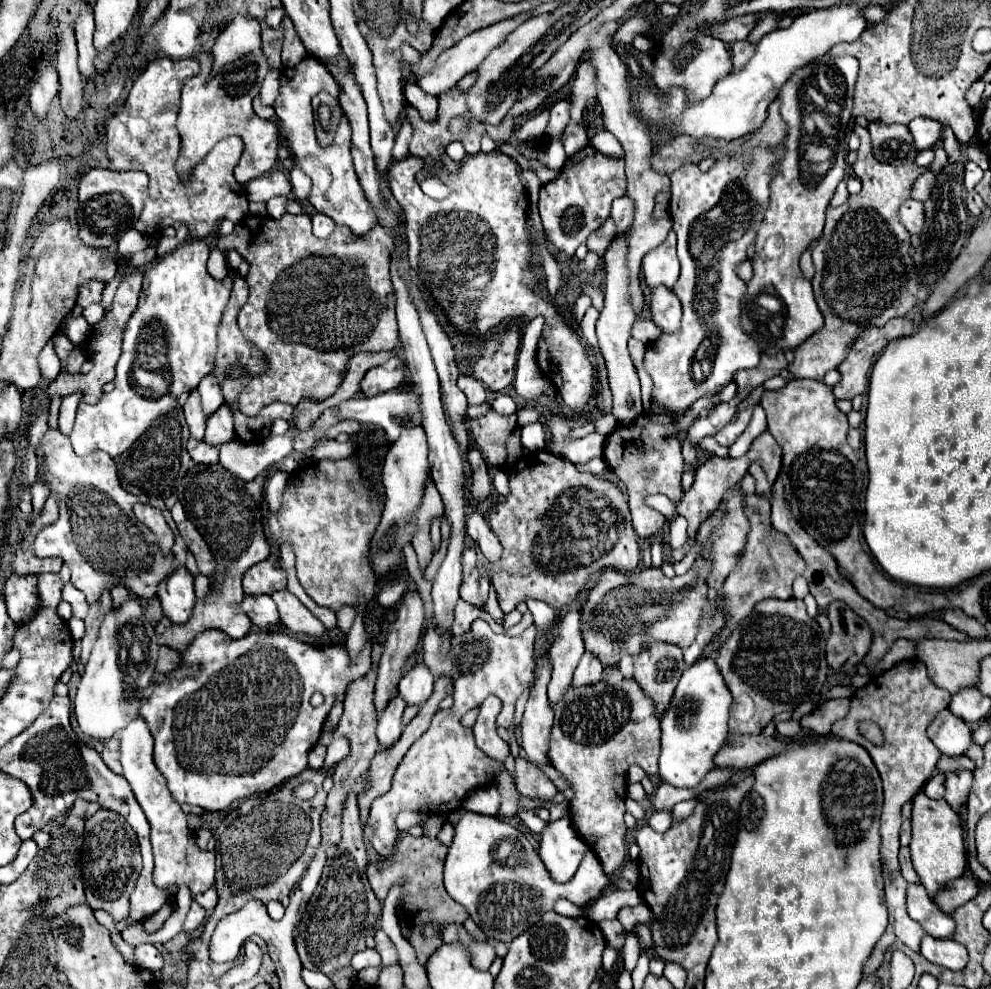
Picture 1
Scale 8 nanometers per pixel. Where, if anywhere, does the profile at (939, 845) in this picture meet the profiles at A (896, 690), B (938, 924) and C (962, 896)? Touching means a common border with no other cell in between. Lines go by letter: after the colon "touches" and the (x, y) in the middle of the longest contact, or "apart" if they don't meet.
A: touches (915, 794)
B: touches (926, 890)
C: touches (949, 882)

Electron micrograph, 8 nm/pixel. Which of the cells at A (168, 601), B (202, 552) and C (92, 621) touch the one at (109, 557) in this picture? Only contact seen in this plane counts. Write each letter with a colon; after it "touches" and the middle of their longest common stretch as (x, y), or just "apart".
A: touches (166, 577)
B: touches (182, 537)
C: touches (100, 595)

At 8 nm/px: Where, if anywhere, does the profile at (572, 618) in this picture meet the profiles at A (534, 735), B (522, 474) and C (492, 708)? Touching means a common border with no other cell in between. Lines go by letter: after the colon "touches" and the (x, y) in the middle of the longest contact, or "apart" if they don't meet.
A: touches (549, 680)
B: touches (569, 604)
C: apart

